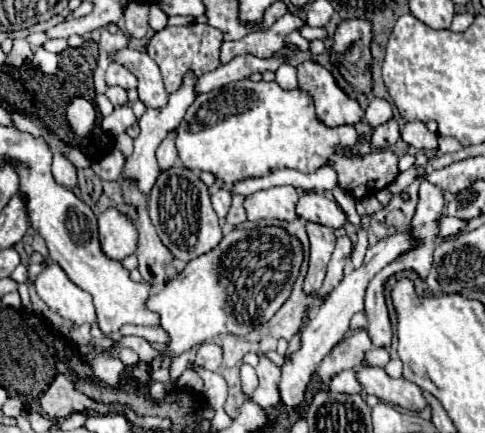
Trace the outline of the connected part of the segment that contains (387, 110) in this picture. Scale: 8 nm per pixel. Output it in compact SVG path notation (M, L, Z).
M373 97L369 101L369 107L365 109L365 121L371 127L379 127L379 125L391 121L391 117L393 117L391 103L387 103L385 99L377 99L377 97Z

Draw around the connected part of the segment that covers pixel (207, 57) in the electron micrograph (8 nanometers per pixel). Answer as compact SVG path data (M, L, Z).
M193 23L189 27L165 27L157 31L147 47L149 57L159 65L167 93L173 93L181 87L185 71L195 71L195 75L209 73L219 67L219 47L223 43L223 33L207 23Z

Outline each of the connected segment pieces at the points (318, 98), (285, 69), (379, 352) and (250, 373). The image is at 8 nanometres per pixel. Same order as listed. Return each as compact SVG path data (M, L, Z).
M303 61L299 65L299 89L303 89L303 93L311 93L317 117L327 127L353 125L363 119L363 109L359 103L345 97L331 71L319 63Z
M283 63L277 71L275 71L275 75L277 75L277 85L281 87L281 89L295 89L297 87L297 69L293 67L293 65L289 65L289 63Z
M373 347L371 351L367 351L367 357L363 357L363 365L371 365L371 367L385 367L387 365L387 349L379 349Z
M241 365L241 391L251 397L251 393L257 387L257 375L251 365Z

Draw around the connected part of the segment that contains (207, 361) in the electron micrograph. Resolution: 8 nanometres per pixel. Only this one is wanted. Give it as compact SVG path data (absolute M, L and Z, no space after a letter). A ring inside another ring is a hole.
M201 343L193 357L193 365L207 371L217 371L221 367L221 361L223 361L223 349L217 343Z

